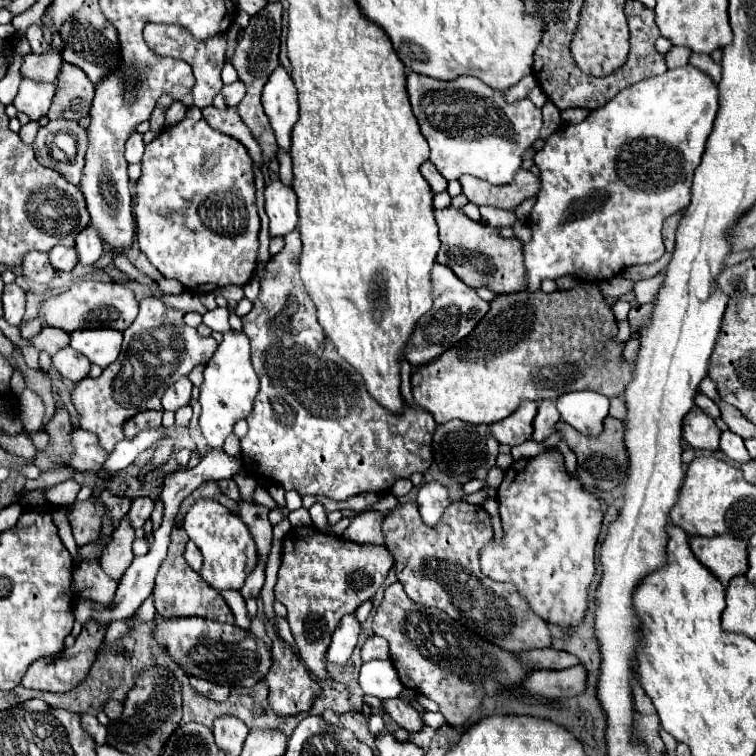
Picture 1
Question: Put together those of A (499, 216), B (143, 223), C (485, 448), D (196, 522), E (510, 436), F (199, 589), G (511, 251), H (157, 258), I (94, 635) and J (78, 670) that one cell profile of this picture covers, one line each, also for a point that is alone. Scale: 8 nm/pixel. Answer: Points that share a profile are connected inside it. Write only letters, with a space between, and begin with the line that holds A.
A
B H
C
D
E
F
G
I J

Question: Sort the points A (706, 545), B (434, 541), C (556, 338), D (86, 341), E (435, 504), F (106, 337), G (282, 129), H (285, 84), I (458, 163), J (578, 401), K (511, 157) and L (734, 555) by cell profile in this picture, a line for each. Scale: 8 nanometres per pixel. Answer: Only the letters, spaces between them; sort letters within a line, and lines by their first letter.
A L
B
C
D F
E
G H
I K
J

